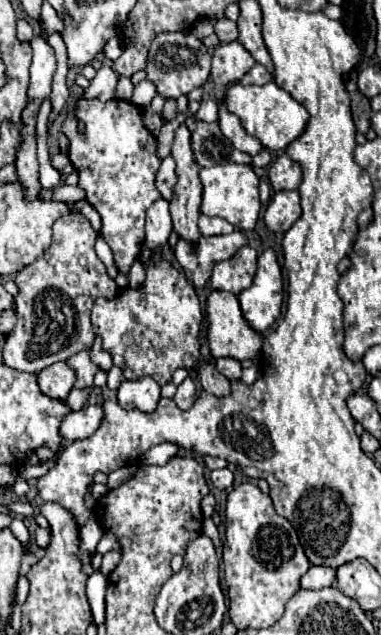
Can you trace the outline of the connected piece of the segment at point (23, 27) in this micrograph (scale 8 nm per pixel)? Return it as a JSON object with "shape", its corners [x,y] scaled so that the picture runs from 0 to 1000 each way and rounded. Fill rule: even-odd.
{"shape":[[[52,30],[52,33],[47,33],[47,61],[52,61],[58,68],[73,68],[84,58],[89,58],[89,43],[79,39],[79,33]]]}

